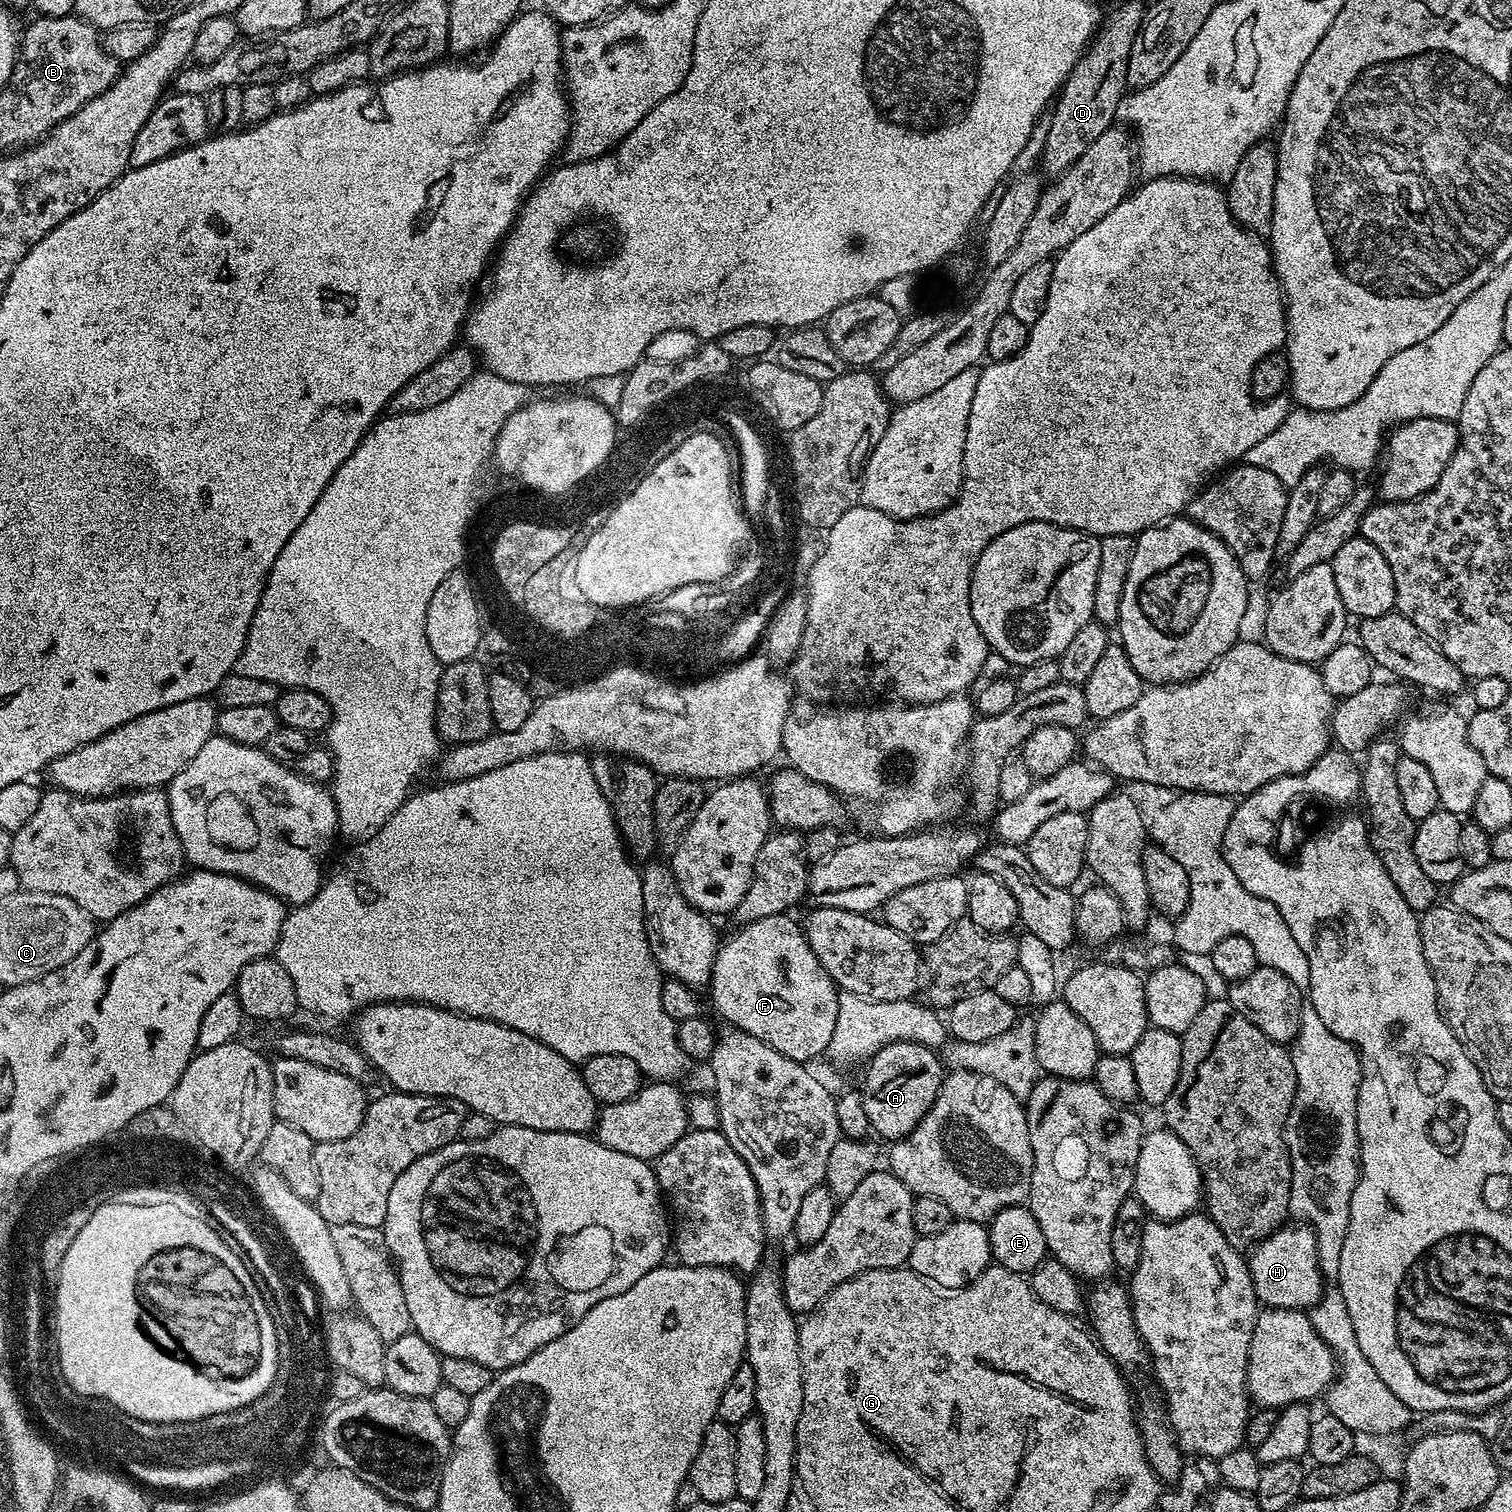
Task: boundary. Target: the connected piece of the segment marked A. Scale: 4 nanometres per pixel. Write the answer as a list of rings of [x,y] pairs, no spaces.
[[[899,1040],[879,1048],[867,1061],[862,1086],[862,1106],[873,1133],[887,1142],[903,1140],[922,1122],[930,1110],[946,1075],[945,1065],[935,1051],[909,1040]]]

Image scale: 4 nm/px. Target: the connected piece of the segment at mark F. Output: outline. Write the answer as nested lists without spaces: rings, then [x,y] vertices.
[[[791,915],[758,918],[758,922],[737,927],[729,940],[721,943],[712,967],[712,979],[706,992],[712,995],[712,1004],[718,1015],[733,1028],[741,1028],[746,1034],[766,1042],[778,1054],[801,1062],[812,1062],[815,1056],[827,1053],[832,1047],[834,1022],[838,1022],[840,992],[836,983],[826,974],[822,962],[810,950],[804,929],[791,920]]]

